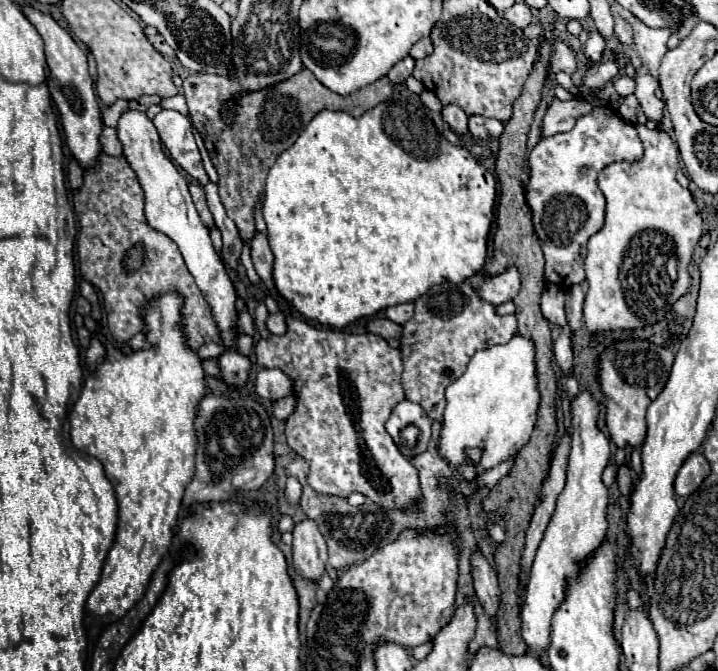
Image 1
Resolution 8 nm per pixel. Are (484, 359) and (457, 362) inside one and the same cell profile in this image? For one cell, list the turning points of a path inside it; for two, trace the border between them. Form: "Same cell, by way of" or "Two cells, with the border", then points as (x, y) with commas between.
Two cells, with the border (442, 424), (446, 408), (445, 390), (447, 386), (456, 382), (465, 373), (469, 360), (479, 350), (504, 344), (518, 333)

